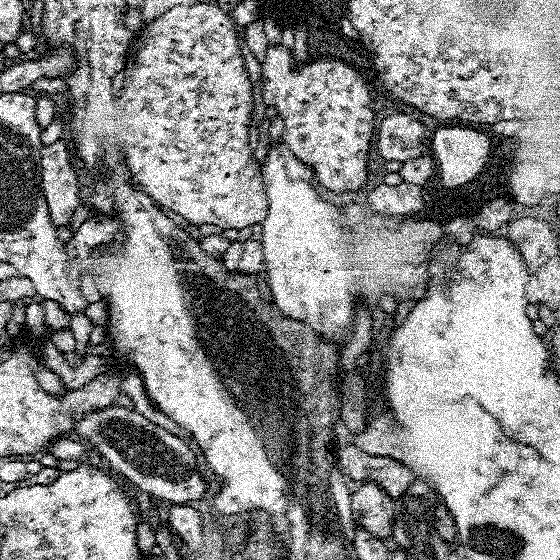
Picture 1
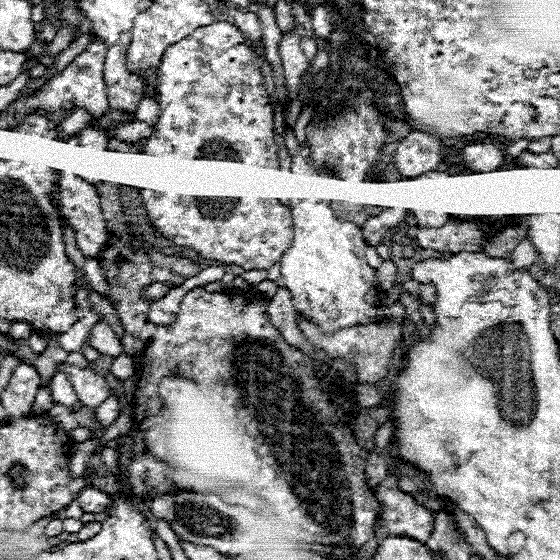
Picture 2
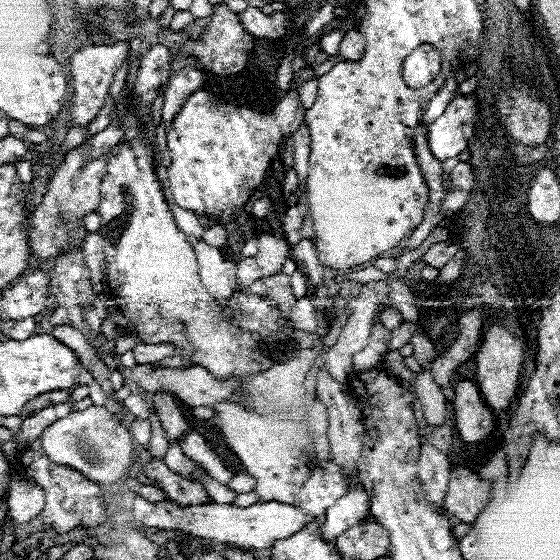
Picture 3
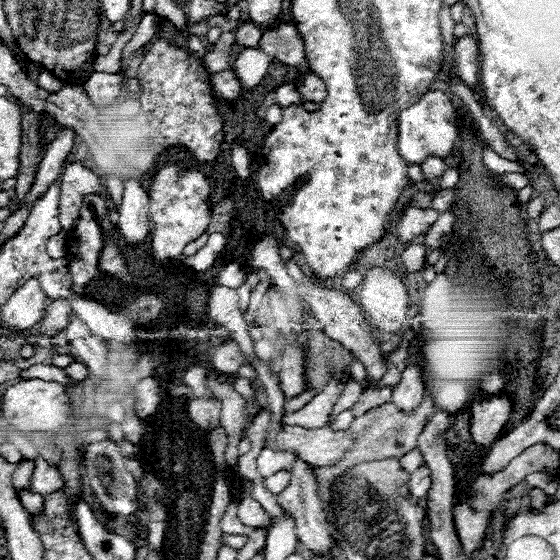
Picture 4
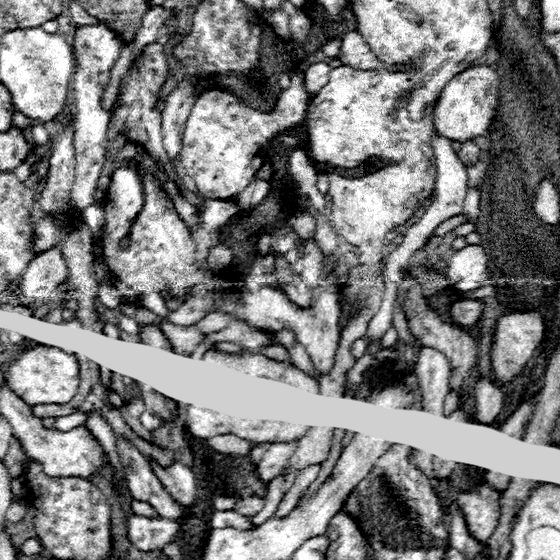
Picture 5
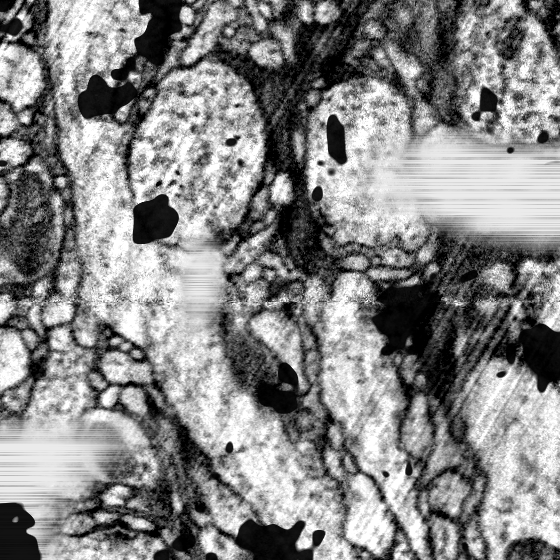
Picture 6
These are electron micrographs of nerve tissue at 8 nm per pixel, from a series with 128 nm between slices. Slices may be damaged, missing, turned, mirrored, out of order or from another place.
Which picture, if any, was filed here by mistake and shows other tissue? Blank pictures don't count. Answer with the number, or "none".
none

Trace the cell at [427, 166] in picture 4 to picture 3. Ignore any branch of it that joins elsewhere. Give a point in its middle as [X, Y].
[463, 179]

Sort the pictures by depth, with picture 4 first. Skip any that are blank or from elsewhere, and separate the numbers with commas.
4, 5, 3, 6, 1, 2

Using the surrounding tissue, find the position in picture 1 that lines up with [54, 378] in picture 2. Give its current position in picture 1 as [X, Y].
[26, 321]

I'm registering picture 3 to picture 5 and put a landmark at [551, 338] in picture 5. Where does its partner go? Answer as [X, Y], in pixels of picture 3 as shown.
[542, 370]

